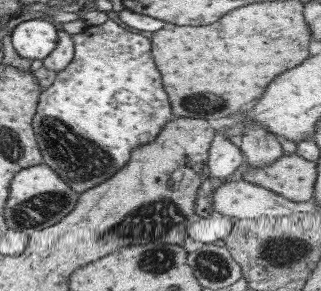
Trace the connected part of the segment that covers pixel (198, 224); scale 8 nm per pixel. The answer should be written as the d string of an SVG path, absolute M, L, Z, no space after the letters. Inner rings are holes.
M213 212L207 218L200 217L196 222L190 222L190 226L186 228L186 236L210 244L216 240L224 240L234 226L234 217L221 215Z

